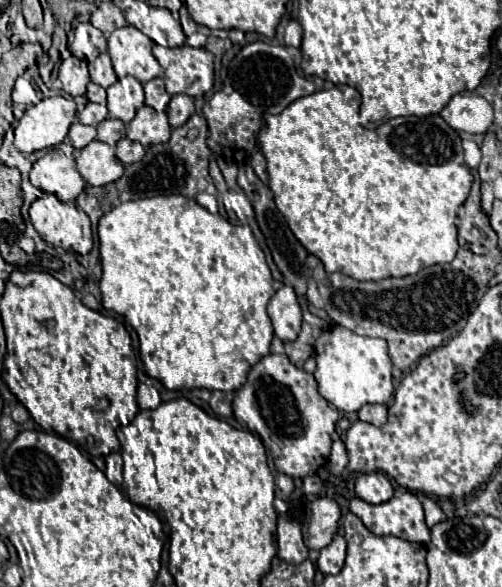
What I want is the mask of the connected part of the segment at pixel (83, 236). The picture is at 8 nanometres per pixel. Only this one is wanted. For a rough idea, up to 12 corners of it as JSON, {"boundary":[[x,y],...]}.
{"boundary":[[43,192],[29,208],[39,236],[89,254],[93,232],[76,199]]}

